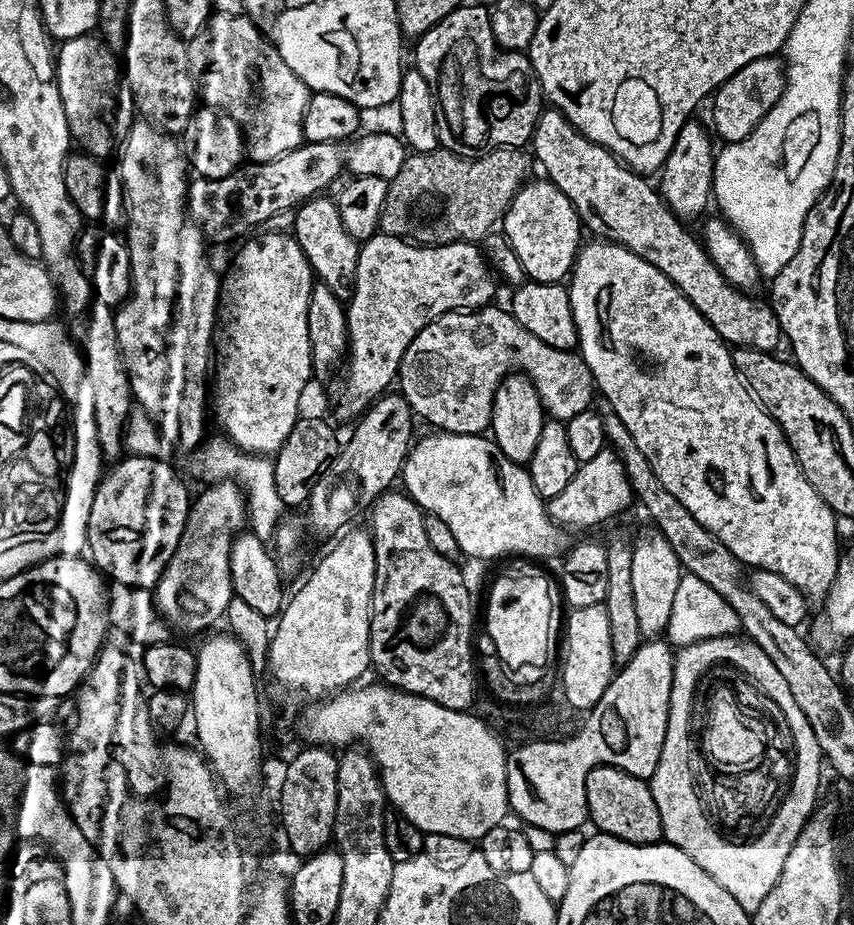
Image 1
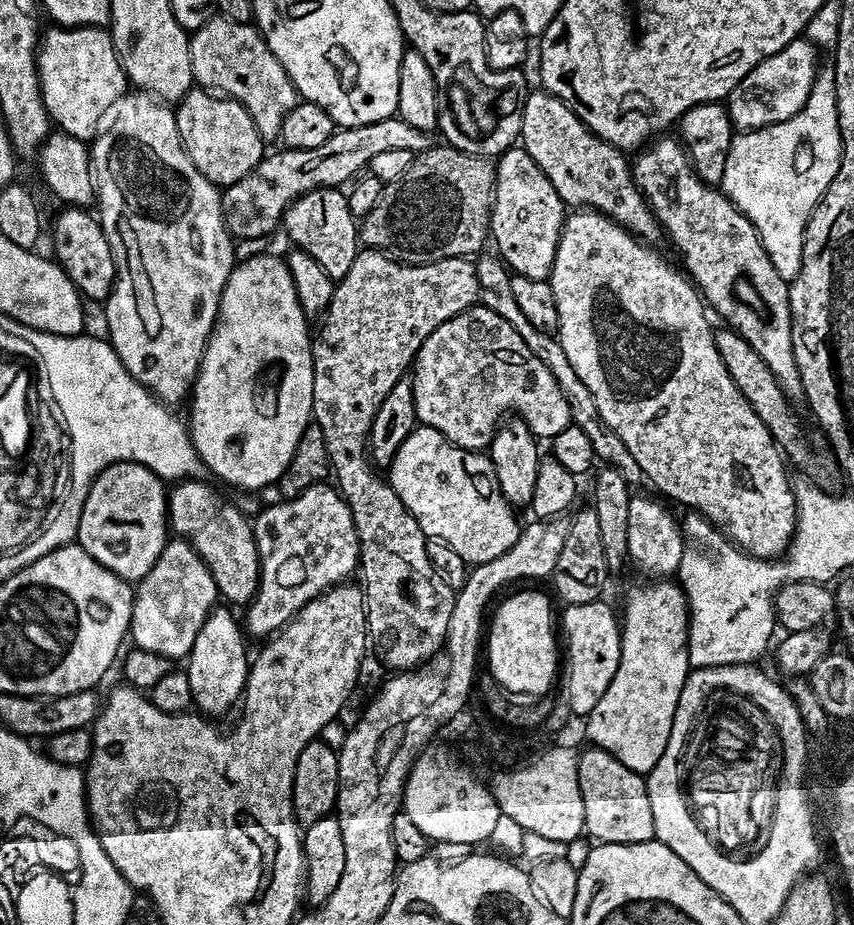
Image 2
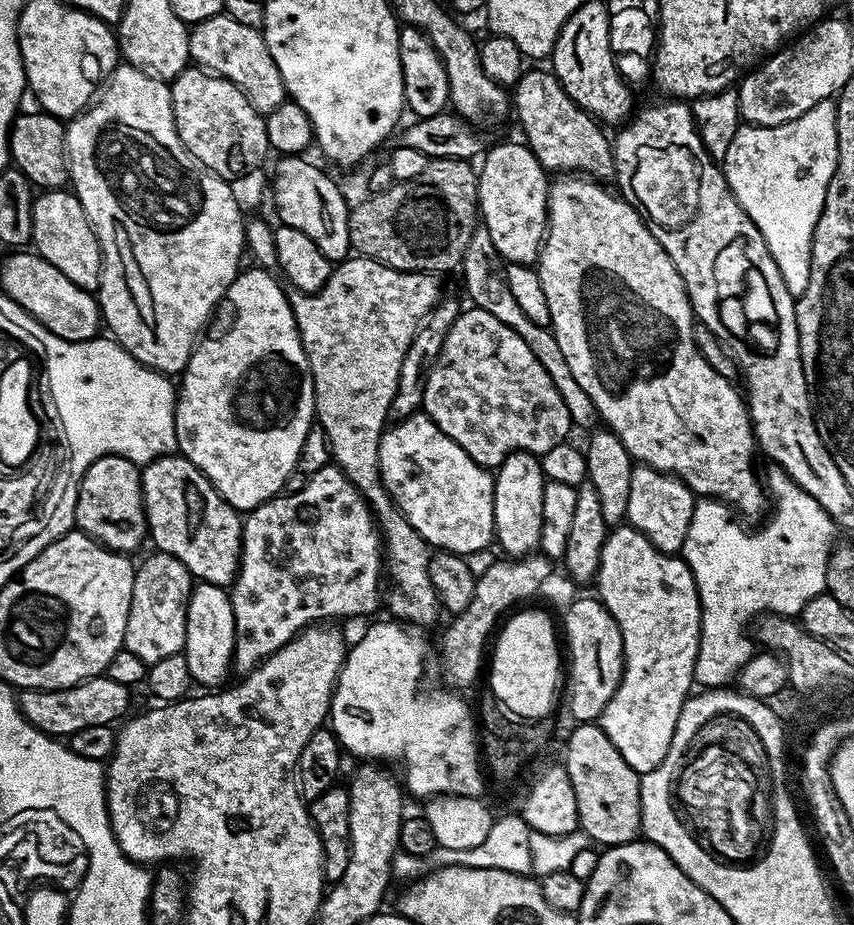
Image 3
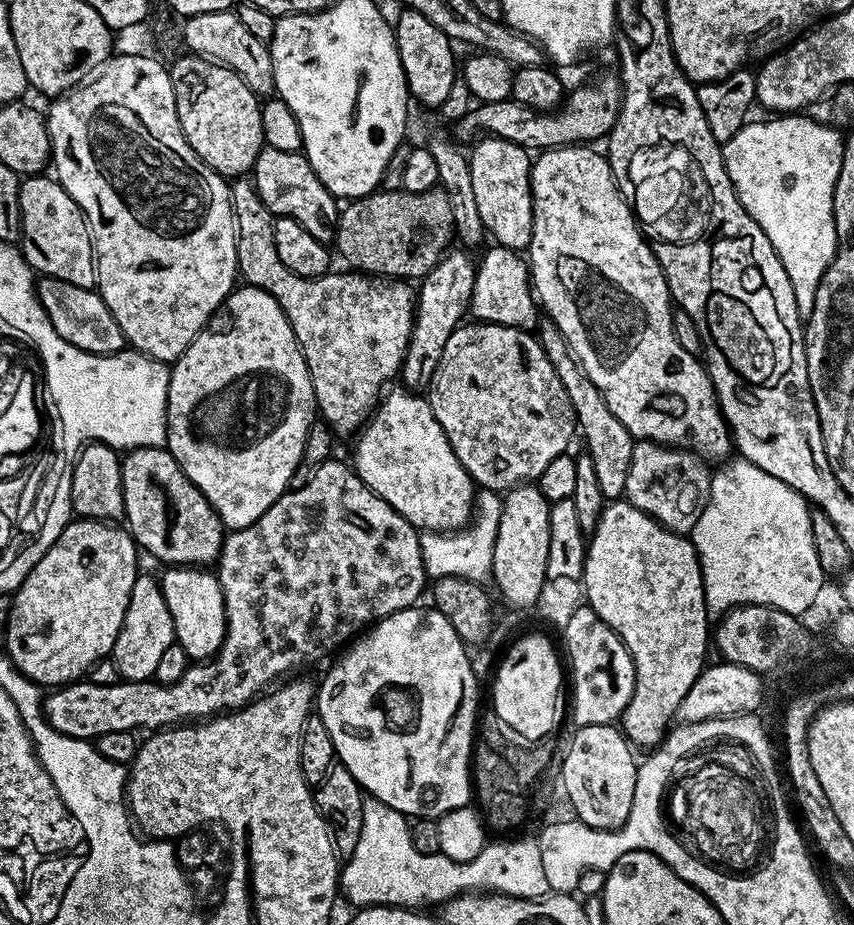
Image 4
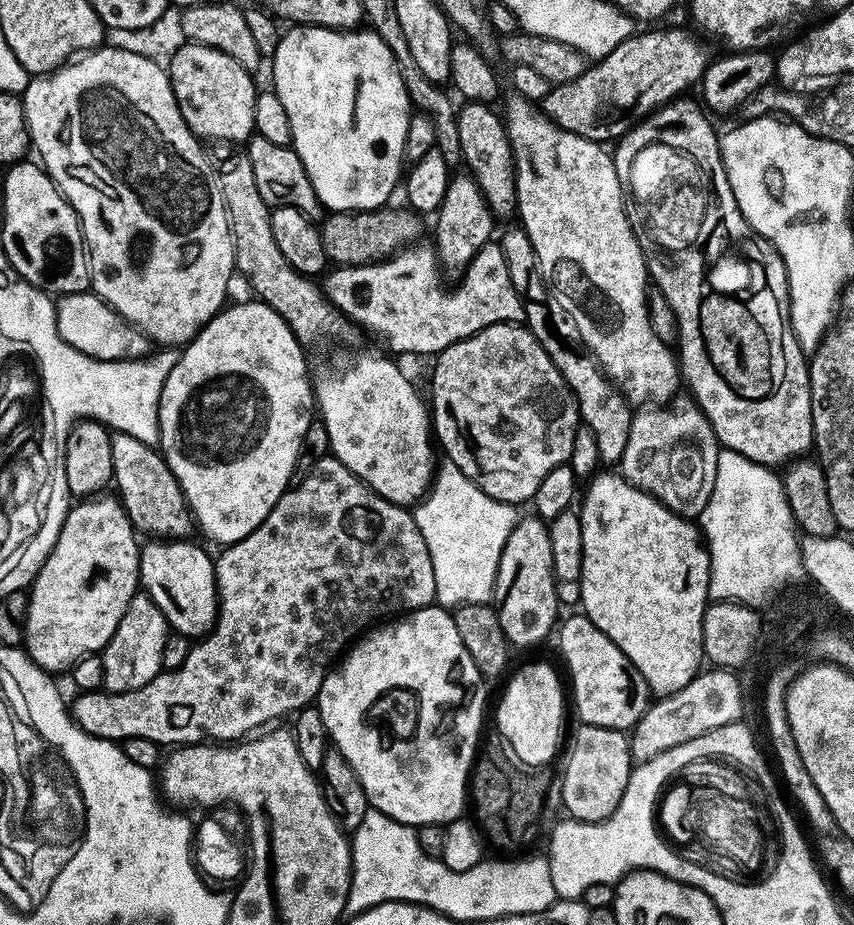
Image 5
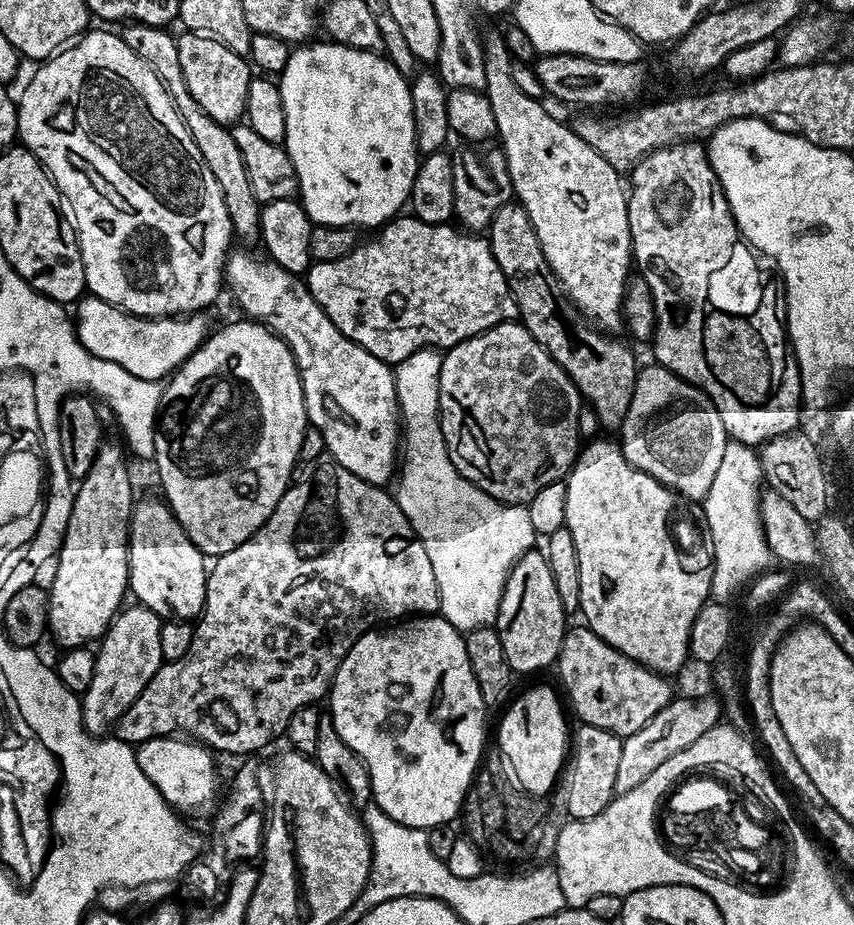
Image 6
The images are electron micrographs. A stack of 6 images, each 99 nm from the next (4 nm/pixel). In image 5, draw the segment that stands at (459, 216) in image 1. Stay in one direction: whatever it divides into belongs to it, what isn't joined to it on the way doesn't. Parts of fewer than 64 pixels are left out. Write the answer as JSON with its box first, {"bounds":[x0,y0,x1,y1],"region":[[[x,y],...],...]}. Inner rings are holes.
{"bounds":[320,206,423,266],"region":[[[385,206],[372,212],[329,213],[320,224],[322,246],[328,260],[336,266],[370,264],[395,255],[403,247],[421,239],[423,217],[409,208]]]}

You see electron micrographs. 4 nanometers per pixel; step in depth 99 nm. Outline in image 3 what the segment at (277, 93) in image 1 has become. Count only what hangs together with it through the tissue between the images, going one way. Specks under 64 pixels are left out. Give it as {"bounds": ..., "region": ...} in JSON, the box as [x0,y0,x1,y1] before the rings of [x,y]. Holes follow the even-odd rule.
{"bounds":[188,14,286,113],"region":[[[223,14],[203,20],[188,33],[188,54],[199,67],[234,82],[258,113],[273,112],[286,99],[282,74],[274,58],[270,58],[261,29],[241,26],[234,18]]]}

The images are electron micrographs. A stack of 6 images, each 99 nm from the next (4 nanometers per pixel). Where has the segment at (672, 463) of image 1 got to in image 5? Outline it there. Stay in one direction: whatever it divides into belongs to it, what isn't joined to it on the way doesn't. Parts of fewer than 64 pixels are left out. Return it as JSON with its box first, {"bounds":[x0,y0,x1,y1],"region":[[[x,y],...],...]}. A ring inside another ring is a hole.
{"bounds":[502,94,682,406],"region":[[[515,94],[505,95],[502,119],[508,130],[512,161],[516,164],[516,202],[519,223],[536,251],[536,264],[544,283],[558,298],[562,310],[574,318],[580,341],[590,349],[600,369],[633,406],[651,402],[664,406],[682,388],[675,351],[654,332],[648,317],[650,277],[648,261],[624,211],[626,193],[616,173],[616,161],[603,143],[570,134],[549,120],[533,101]]]}

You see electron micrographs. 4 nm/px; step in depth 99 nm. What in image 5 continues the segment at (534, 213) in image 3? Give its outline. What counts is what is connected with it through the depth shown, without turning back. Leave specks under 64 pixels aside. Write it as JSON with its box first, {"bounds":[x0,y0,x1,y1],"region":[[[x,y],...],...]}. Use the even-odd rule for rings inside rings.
{"bounds":[456,103,517,218],"region":[[[465,103],[456,113],[458,142],[463,163],[467,171],[475,177],[492,215],[503,218],[517,211],[516,202],[516,164],[512,161],[512,147],[508,141],[508,130],[503,119],[496,116],[486,104]]]}

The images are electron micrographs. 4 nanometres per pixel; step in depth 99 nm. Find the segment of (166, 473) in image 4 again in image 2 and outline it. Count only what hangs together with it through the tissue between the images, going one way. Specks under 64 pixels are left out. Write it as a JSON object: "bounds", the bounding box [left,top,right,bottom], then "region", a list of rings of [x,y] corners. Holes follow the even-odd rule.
{"bounds":[168,478,260,608],"region":[[[193,478],[179,481],[169,489],[168,520],[171,531],[187,540],[203,558],[215,580],[217,593],[223,599],[225,597],[229,605],[238,604],[242,608],[250,604],[260,581],[260,551],[257,550],[255,529],[239,505],[224,498],[214,487],[206,483],[206,480]]]}

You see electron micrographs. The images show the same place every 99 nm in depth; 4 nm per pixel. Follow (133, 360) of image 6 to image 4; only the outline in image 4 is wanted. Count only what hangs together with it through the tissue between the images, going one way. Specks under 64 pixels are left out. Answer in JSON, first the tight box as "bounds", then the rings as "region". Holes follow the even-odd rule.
{"bounds":[36,276,126,356],"region":[[[40,276],[36,284],[36,297],[46,310],[54,330],[66,342],[78,346],[78,350],[93,352],[99,356],[110,356],[125,351],[126,341],[118,322],[114,322],[114,314],[106,306],[99,291],[74,286],[70,282],[62,282],[53,276]]]}

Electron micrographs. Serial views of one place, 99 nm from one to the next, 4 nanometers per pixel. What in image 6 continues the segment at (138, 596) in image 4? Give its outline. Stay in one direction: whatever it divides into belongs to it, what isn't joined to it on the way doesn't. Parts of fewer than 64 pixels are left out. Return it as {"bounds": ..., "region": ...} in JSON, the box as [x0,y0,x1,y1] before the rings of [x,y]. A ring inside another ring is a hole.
{"bounds":[82,603,165,738],"region":[[[142,603],[130,604],[121,607],[99,641],[95,649],[94,678],[90,690],[82,694],[84,731],[97,738],[107,737],[115,729],[122,714],[130,710],[134,698],[146,690],[150,678],[154,678],[161,664],[165,663],[160,629],[162,617]]]}

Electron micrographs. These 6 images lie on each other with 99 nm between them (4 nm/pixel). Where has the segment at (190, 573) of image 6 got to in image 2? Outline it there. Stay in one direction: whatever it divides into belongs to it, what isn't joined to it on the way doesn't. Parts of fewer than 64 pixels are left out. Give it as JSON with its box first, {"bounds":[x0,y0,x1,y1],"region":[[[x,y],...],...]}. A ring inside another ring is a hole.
{"bounds":[186,606,250,718],"region":[[[217,606],[209,612],[206,620],[202,622],[202,628],[198,630],[198,638],[194,638],[192,651],[186,657],[186,671],[190,678],[195,707],[212,718],[220,718],[216,716],[241,703],[250,667],[250,652],[248,656],[247,650],[244,649],[245,633],[237,617],[235,620],[227,612],[229,609],[223,607]]]}

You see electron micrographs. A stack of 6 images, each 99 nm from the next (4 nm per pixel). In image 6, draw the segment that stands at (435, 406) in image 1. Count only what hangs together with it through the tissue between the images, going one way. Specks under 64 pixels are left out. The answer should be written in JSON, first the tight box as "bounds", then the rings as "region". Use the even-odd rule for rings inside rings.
{"bounds":[438,322,582,505],"region":[[[519,322],[499,324],[482,334],[471,336],[468,340],[458,342],[452,348],[447,349],[440,361],[438,390],[440,391],[440,397],[438,398],[440,429],[442,430],[442,438],[448,447],[448,456],[454,462],[457,472],[465,480],[468,480],[474,486],[478,486],[494,499],[501,500],[504,504],[527,505],[528,500],[534,498],[534,494],[538,494],[538,490],[542,490],[542,486],[550,486],[550,482],[555,480],[564,480],[568,473],[572,471],[572,466],[578,459],[578,449],[582,444],[578,434],[578,410],[582,407],[582,397],[574,386],[572,379],[562,370],[562,366],[558,366],[558,362],[554,362],[550,358],[550,354],[525,330],[523,324]]]}

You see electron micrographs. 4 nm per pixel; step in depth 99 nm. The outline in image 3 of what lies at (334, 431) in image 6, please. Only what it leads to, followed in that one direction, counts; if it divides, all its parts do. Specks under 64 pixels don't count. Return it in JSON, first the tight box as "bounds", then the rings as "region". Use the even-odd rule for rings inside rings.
{"bounds":[380,414,496,558],"region":[[[417,414],[407,416],[404,420],[396,420],[385,431],[384,436],[380,440],[380,480],[392,495],[392,500],[396,503],[400,513],[410,522],[410,526],[414,526],[414,530],[418,530],[418,534],[433,549],[443,550],[446,552],[455,552],[457,556],[465,558],[471,557],[471,552],[480,552],[489,543],[494,540],[496,527],[494,526],[494,476],[489,469],[476,464],[474,458],[470,458],[470,454],[466,454],[466,450],[462,450],[462,446],[458,446],[451,438],[447,436],[436,423],[426,414]]]}

